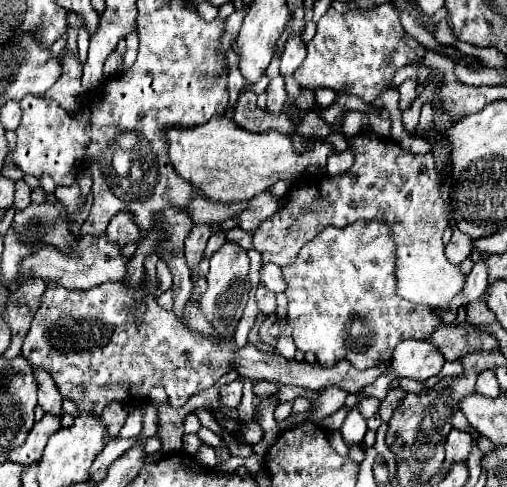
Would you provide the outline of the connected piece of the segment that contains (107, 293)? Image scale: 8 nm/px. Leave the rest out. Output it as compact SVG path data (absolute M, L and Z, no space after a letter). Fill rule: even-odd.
M53 282L47 284L47 290L41 300L41 308L37 310L31 330L23 342L23 356L35 366L51 374L55 380L63 400L75 402L75 406L83 412L93 412L101 416L103 408L111 402L121 402L121 404L137 404L141 400L147 400L149 390L153 386L163 386L169 396L169 404L173 408L181 408L193 394L211 388L223 374L229 370L235 370L239 376L249 378L249 380L267 380L267 382L277 382L277 384L293 384L293 386L303 386L311 390L323 390L329 386L337 386L349 394L359 392L363 386L371 384L377 380L379 374L383 374L389 368L389 362L383 362L381 366L373 366L367 370L357 370L351 366L347 360L341 360L339 364L331 368L323 368L321 364L309 364L309 362L297 362L297 360L287 360L281 354L267 354L263 350L257 350L253 344L245 344L243 348L237 348L231 342L225 340L213 340L209 336L191 332L181 318L177 318L173 312L163 310L157 304L157 298L151 294L145 294L143 290L133 290L127 288L123 282L113 284L107 282L103 286L97 286L93 290L65 290L63 286L57 286ZM143 304L147 304L145 316L137 324L135 310ZM131 308L133 314L127 314L125 310Z

